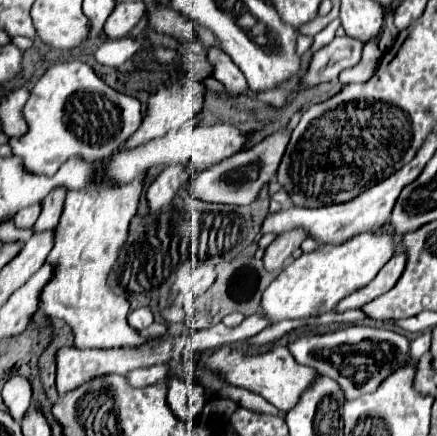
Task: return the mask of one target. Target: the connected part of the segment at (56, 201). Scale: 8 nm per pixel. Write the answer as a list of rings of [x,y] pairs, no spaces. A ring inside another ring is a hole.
[[[54,188],[44,200],[42,200],[42,214],[38,222],[34,224],[36,232],[42,230],[52,230],[58,226],[58,220],[64,210],[64,198],[66,198],[66,188]]]

